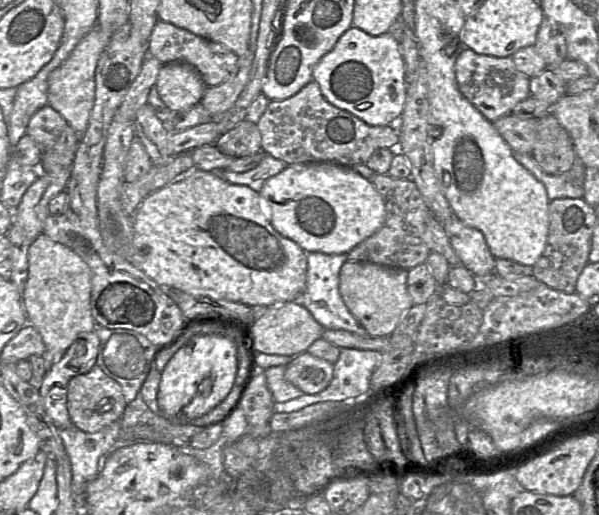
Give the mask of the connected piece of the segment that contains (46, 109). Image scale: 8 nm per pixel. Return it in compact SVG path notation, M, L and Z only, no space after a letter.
M46 105L30 118L26 134L35 141L43 154L56 143L67 125L60 113Z

